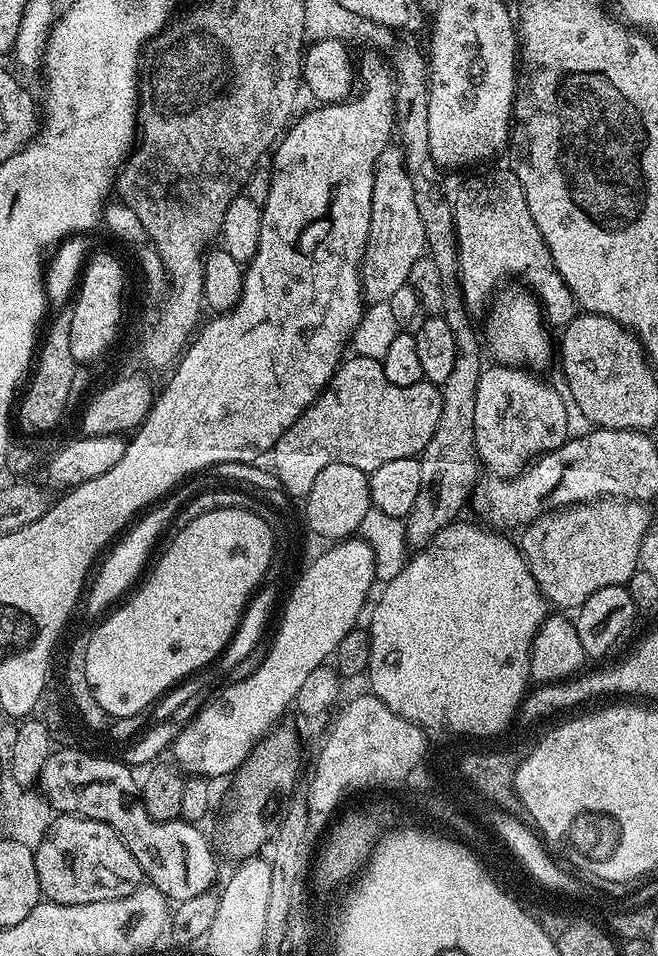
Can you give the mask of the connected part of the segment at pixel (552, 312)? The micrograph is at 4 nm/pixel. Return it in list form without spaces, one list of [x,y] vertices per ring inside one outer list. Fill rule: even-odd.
[[[488,172],[485,176],[466,181],[464,189],[454,197],[452,210],[457,234],[460,284],[469,313],[483,313],[489,307],[500,276],[521,276],[539,300],[547,323],[553,329],[562,330],[576,317],[578,305],[574,294],[570,286],[566,286],[536,228],[524,187],[515,172]]]

